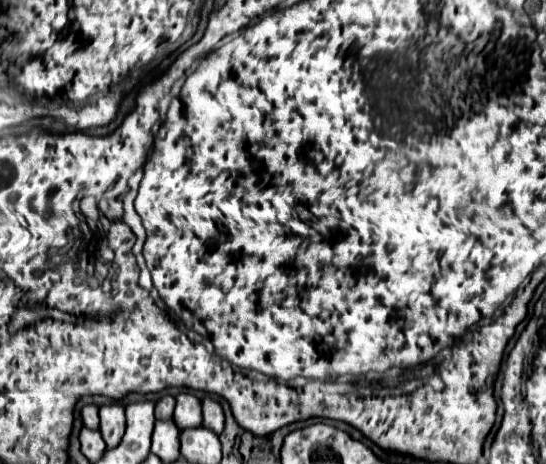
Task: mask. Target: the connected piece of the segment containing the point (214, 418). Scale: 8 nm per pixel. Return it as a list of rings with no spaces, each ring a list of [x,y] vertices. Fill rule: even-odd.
[[[211,396],[203,398],[203,426],[207,426],[209,430],[213,430],[215,434],[223,432],[223,408],[217,400],[213,400]]]

